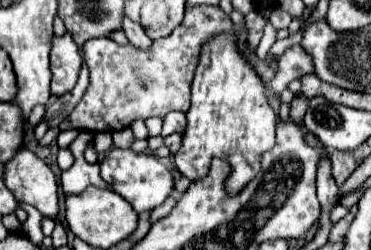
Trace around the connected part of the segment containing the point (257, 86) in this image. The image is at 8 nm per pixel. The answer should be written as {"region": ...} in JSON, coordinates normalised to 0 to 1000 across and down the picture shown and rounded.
{"region":[[[585,132],[547,172],[526,316],[515,332],[515,436],[504,444],[493,588],[472,612],[477,676],[531,724],[558,700],[574,628],[617,644],[628,684],[612,764],[639,772],[698,692],[698,636],[741,580],[741,444],[725,420],[709,316],[644,204],[628,132]]]}

